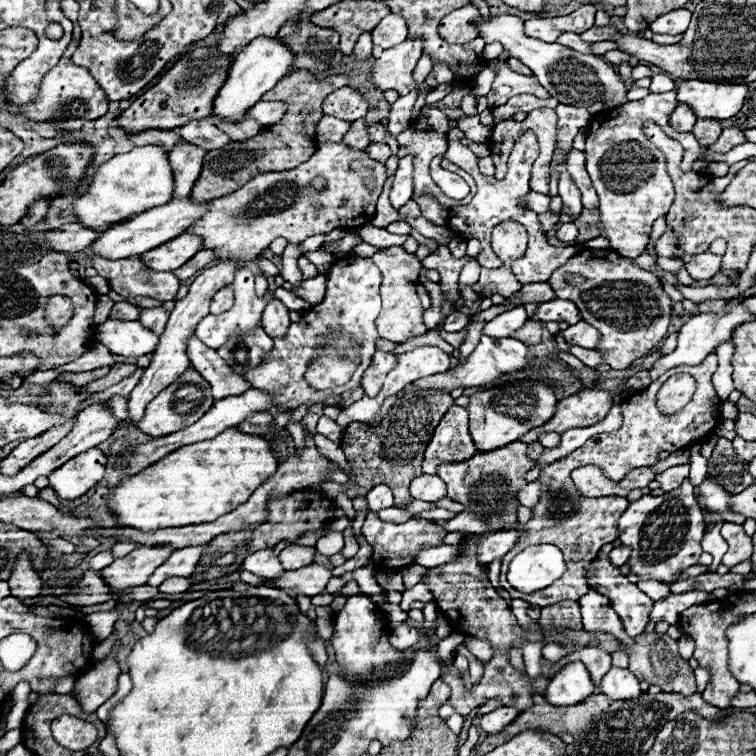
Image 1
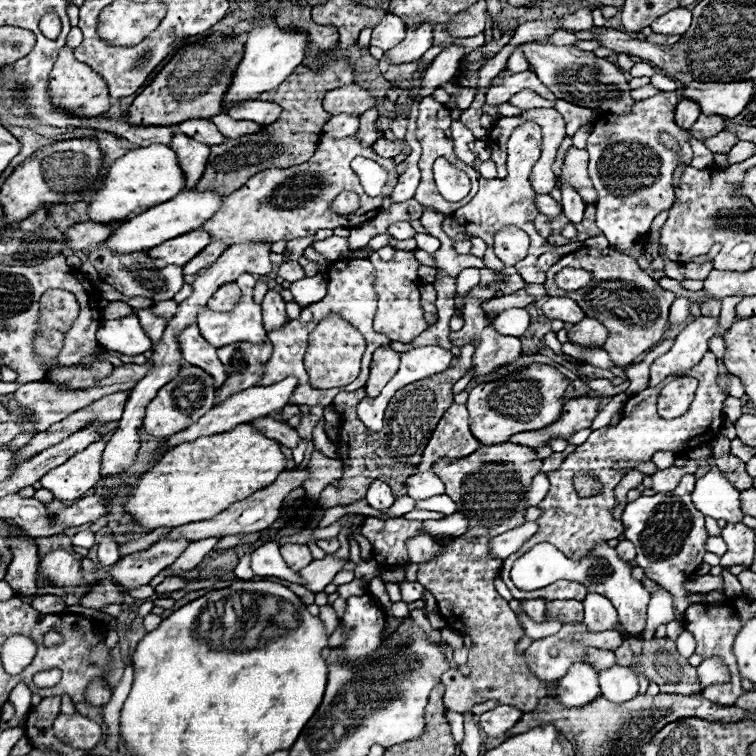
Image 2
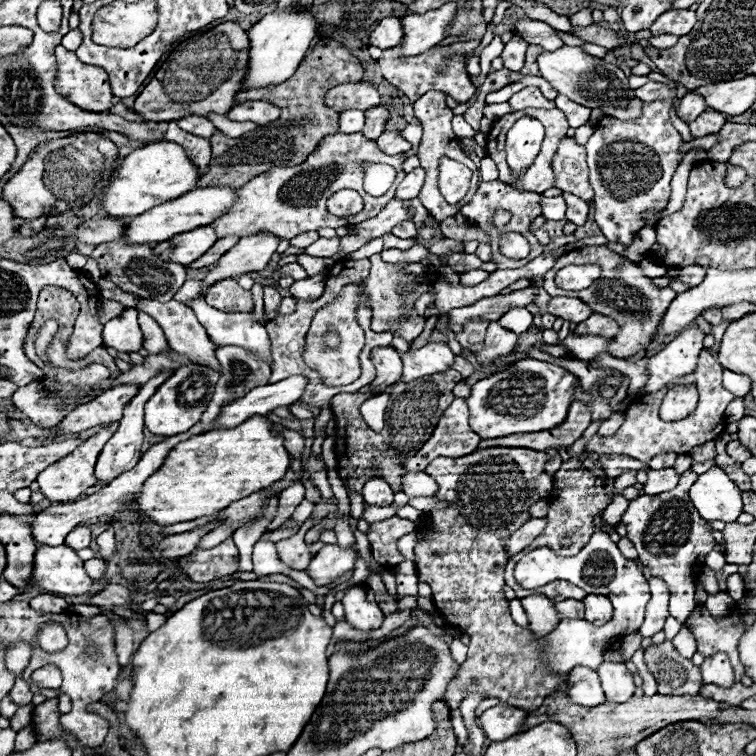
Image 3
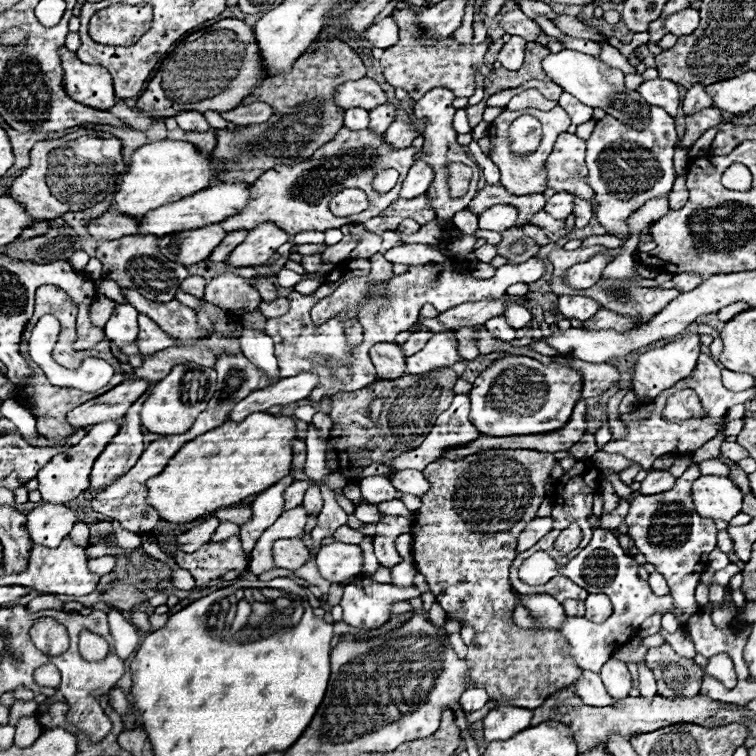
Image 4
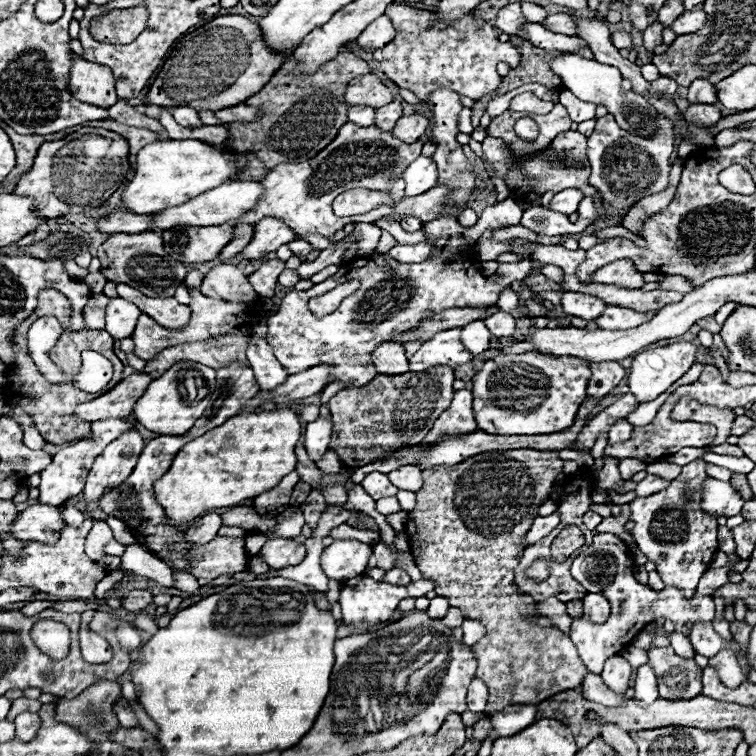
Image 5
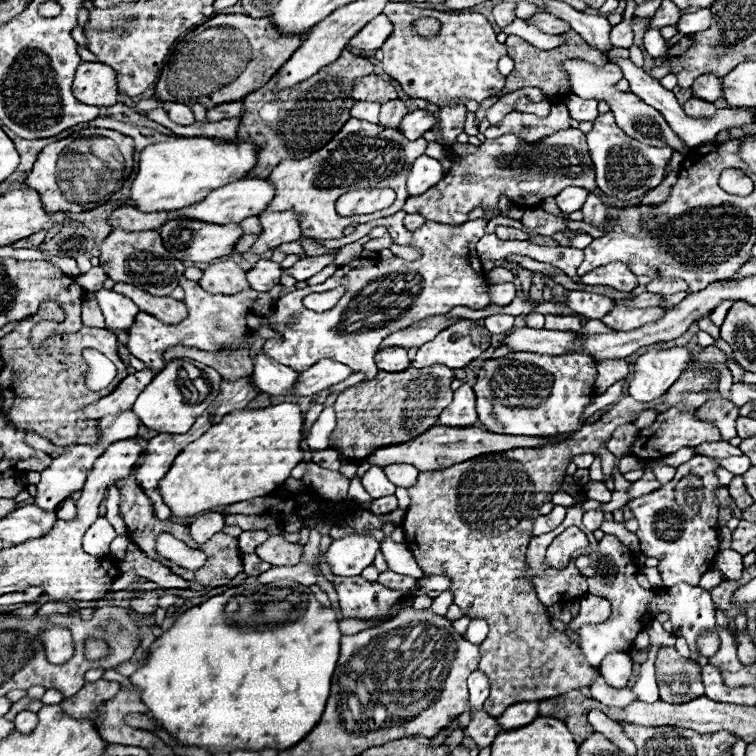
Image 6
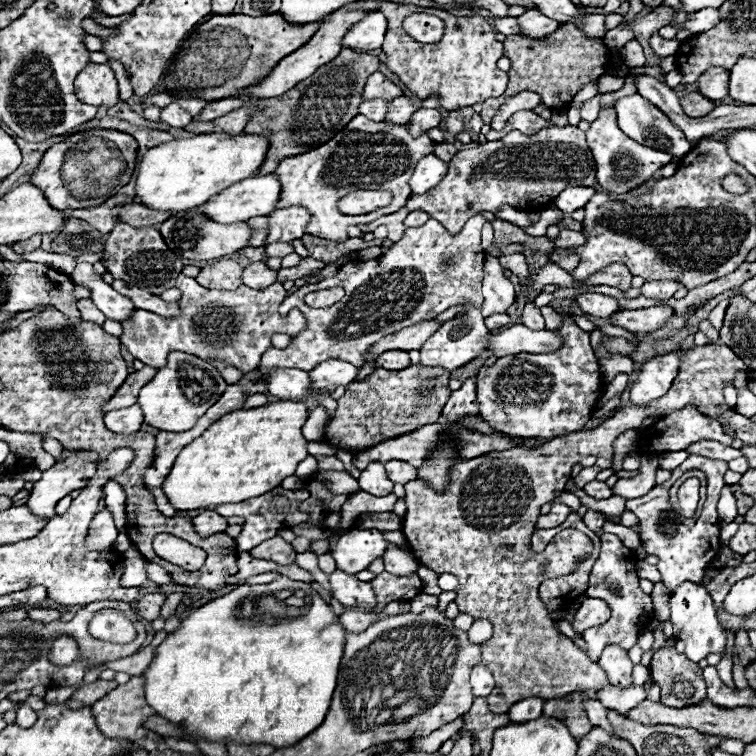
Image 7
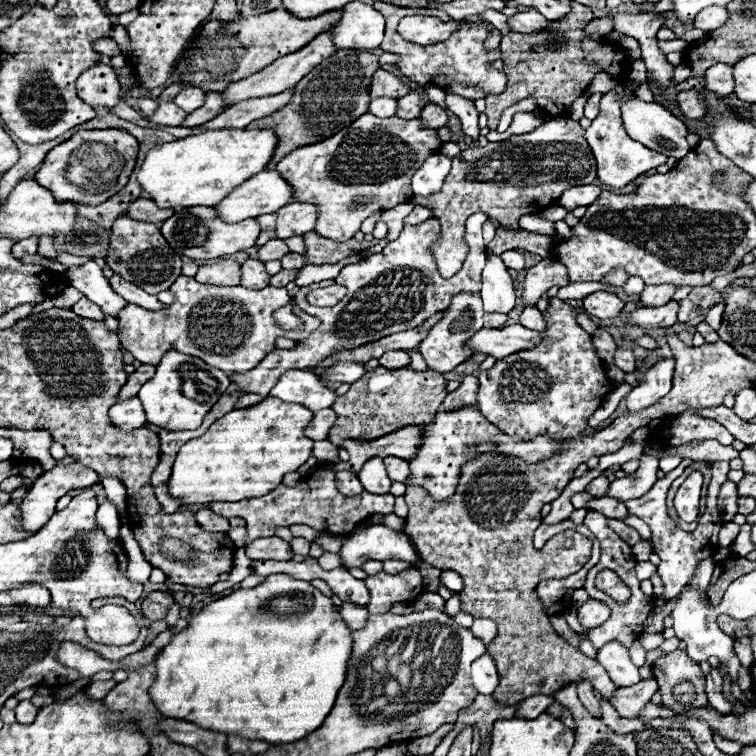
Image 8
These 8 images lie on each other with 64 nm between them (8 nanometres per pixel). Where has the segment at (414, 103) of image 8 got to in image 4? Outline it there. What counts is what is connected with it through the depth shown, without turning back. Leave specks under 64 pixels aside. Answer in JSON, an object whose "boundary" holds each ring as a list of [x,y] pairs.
{"boundary":[[[382,104],[370,110],[370,126],[368,130],[374,134],[384,134],[386,128],[394,122],[396,116],[396,106],[394,104]]]}

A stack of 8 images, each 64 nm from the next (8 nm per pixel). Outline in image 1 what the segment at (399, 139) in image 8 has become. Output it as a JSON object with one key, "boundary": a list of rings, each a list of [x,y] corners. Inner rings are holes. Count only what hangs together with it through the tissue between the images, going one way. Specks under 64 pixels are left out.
{"boundary":[[[342,142],[318,146],[314,156],[298,168],[288,172],[264,172],[236,192],[210,200],[208,212],[184,232],[200,236],[202,250],[212,250],[218,260],[254,260],[278,236],[284,236],[292,244],[300,244],[310,236],[326,234],[334,228],[356,230],[372,220],[376,200],[386,182],[386,166],[380,162],[370,162],[378,186],[368,190],[364,176],[352,170],[352,162],[356,160],[362,164],[368,160],[364,150],[350,150]],[[316,176],[324,176],[328,180],[328,186],[322,194],[308,188]]]}

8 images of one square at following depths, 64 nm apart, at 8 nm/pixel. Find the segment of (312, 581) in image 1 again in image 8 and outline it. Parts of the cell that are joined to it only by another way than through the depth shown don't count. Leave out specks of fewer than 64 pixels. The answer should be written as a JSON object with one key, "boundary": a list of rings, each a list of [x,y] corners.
{"boundary":[[[370,526],[344,536],[338,556],[342,566],[348,570],[360,568],[362,560],[388,560],[392,556],[410,564],[420,562],[416,546],[412,546],[408,534],[390,530],[386,526]]]}

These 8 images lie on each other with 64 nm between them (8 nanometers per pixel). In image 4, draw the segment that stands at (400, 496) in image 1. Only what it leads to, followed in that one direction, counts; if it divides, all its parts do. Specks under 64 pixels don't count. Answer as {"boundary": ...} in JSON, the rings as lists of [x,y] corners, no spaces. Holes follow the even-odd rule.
{"boundary":[[[448,368],[418,376],[404,374],[398,380],[376,380],[372,386],[366,386],[364,390],[356,390],[352,394],[334,394],[330,412],[334,426],[330,430],[330,442],[338,452],[342,474],[350,482],[358,482],[362,468],[370,464],[390,464],[396,456],[418,448],[420,442],[424,442],[424,438],[430,434],[436,418],[450,406],[456,380],[458,374]],[[374,398],[386,398],[384,410],[376,424],[366,416],[366,408]]]}

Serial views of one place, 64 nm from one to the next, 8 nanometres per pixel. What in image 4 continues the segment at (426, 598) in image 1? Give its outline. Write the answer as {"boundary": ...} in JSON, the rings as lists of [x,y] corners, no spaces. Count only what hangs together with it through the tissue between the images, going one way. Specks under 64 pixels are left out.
{"boundary":[[[400,562],[396,566],[392,566],[392,580],[396,586],[400,588],[408,588],[408,586],[414,586],[414,562]]]}

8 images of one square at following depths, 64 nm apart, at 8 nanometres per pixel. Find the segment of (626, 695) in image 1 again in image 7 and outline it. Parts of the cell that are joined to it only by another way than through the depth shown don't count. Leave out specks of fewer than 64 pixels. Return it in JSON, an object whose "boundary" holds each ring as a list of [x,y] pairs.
{"boundary":[[[608,646],[600,660],[598,660],[600,668],[606,672],[608,676],[608,682],[612,686],[618,686],[618,688],[628,688],[632,686],[632,662],[626,654],[626,650],[618,648],[618,646]]]}

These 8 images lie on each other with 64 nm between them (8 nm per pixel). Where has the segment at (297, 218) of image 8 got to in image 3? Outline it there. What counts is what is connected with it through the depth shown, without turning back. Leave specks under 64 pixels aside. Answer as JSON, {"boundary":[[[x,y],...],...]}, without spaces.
{"boundary":[[[262,232],[256,236],[248,236],[248,238],[240,238],[234,248],[230,248],[220,260],[218,264],[206,274],[206,278],[202,280],[202,290],[196,298],[204,300],[208,286],[214,286],[216,282],[224,280],[224,278],[238,278],[240,274],[248,274],[248,272],[262,272],[272,254],[276,252],[280,238]]]}

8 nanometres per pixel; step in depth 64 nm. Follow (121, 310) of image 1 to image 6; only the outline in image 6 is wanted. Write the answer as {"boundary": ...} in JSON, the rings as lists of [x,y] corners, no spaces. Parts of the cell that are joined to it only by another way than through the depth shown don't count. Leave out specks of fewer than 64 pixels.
{"boundary":[[[88,296],[82,304],[82,322],[90,328],[104,328],[104,316],[94,296]]]}

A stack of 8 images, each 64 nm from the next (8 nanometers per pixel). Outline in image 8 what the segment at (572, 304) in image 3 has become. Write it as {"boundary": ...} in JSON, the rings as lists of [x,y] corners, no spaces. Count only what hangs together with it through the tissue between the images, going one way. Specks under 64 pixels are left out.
{"boundary":[[[594,292],[582,300],[584,310],[596,318],[614,318],[624,308],[624,302],[616,294],[608,292]]]}

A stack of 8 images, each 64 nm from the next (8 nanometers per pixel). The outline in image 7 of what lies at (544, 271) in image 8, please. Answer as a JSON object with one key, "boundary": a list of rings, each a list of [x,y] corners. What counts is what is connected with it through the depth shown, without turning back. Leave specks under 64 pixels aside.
{"boundary":[[[544,264],[544,266],[538,270],[538,274],[530,278],[530,286],[528,286],[528,288],[534,290],[534,292],[542,292],[542,288],[544,288],[546,284],[556,284],[556,286],[566,286],[566,288],[570,288],[570,286],[576,284],[576,280],[572,278],[572,274],[568,274],[568,272],[562,270],[560,266],[556,266],[556,264]]]}

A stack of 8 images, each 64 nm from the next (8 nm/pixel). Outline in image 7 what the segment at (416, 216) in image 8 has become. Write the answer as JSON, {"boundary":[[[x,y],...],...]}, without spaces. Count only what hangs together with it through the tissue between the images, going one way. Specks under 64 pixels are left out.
{"boundary":[[[414,210],[414,212],[410,212],[410,214],[406,216],[406,220],[404,220],[404,226],[406,226],[406,228],[422,226],[426,220],[428,220],[428,214],[424,214],[424,212],[420,212],[420,210]]]}

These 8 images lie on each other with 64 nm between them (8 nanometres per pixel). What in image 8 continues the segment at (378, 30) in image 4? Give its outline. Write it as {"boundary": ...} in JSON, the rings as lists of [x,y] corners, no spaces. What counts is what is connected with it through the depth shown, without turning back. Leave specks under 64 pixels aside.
{"boundary":[[[350,2],[344,6],[342,20],[336,26],[334,44],[338,48],[372,50],[382,44],[384,16],[364,2]]]}

